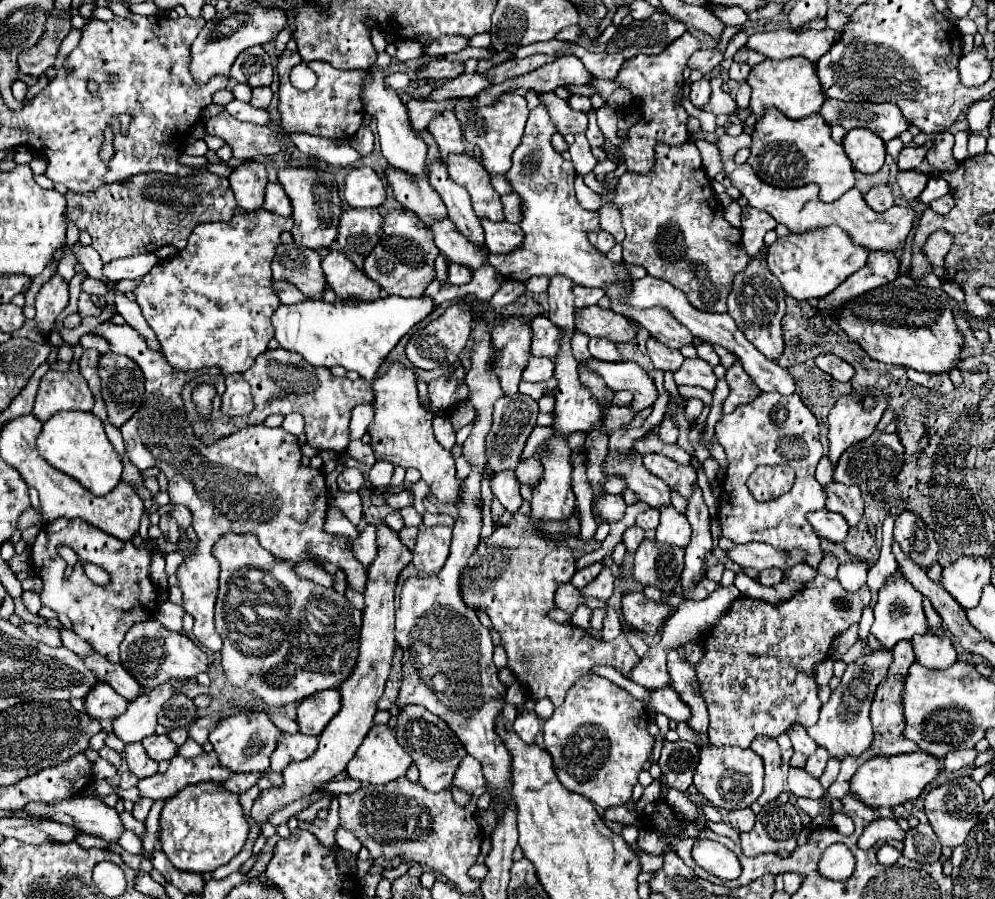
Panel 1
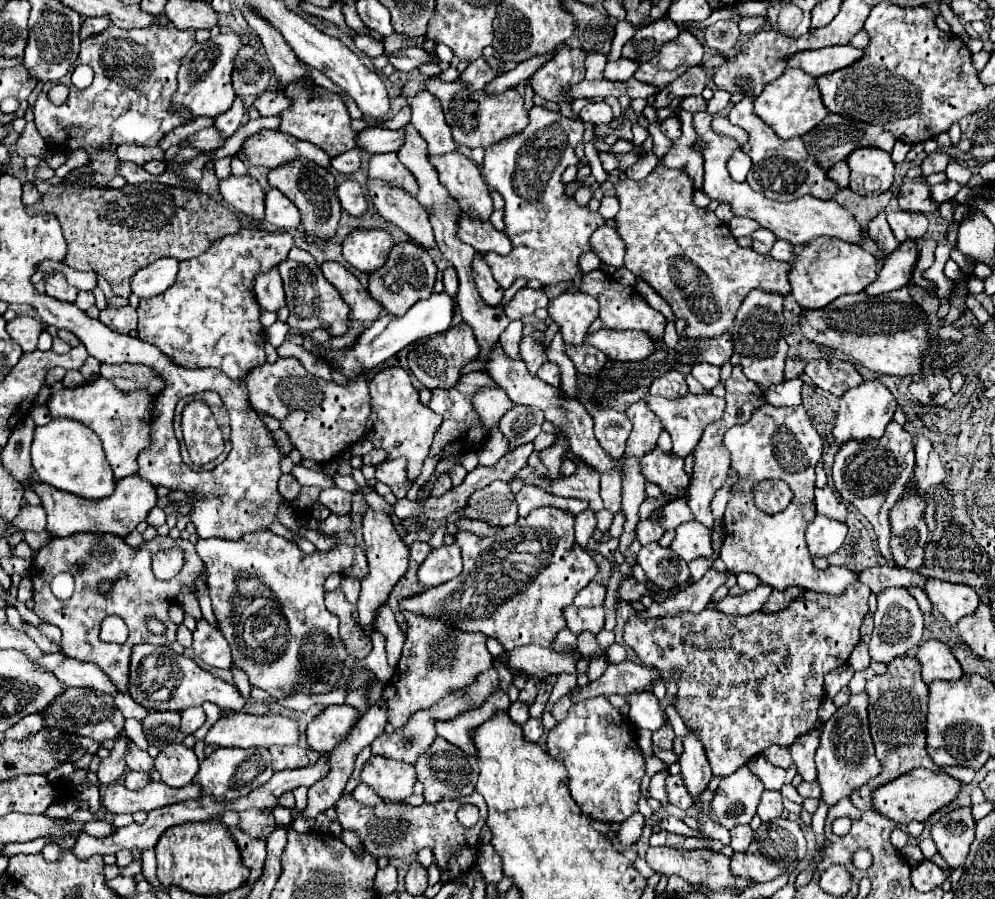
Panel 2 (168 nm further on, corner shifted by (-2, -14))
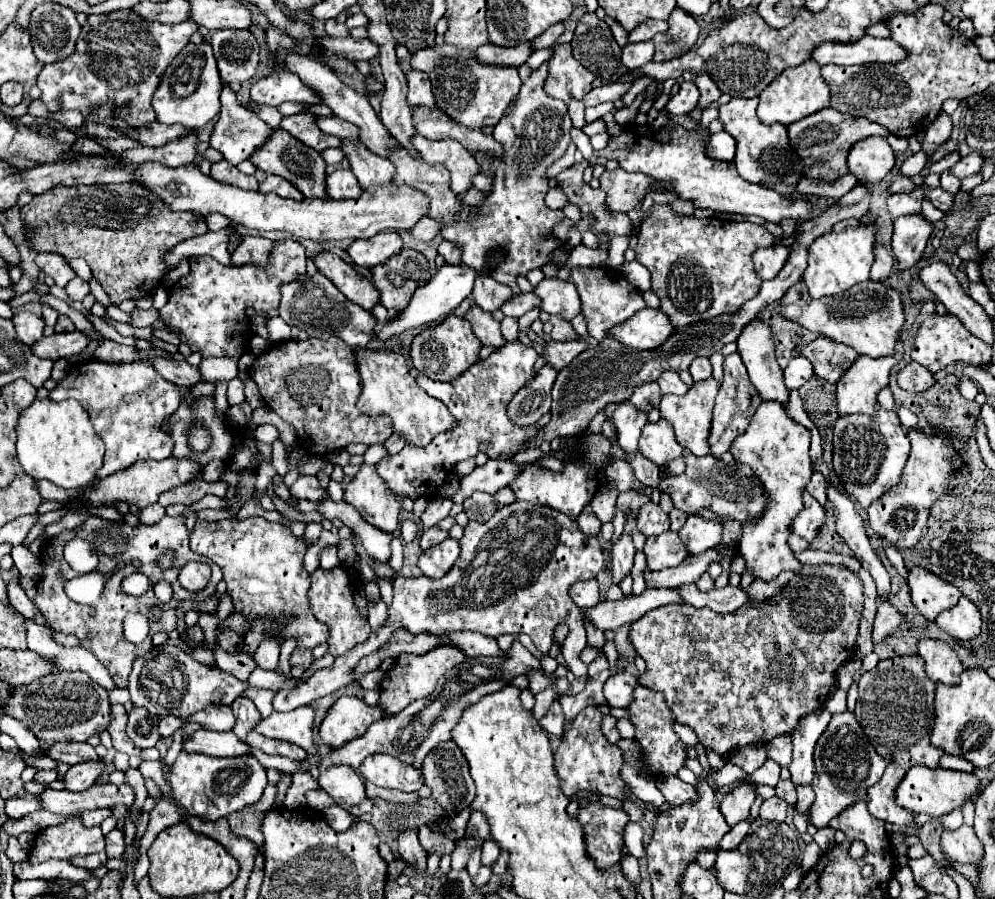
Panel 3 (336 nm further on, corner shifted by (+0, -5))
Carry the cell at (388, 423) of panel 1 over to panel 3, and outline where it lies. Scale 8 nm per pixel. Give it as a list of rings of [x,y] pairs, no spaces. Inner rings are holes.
[[[356,350],[358,356],[358,370],[362,374],[362,394],[356,402],[358,410],[368,416],[388,416],[392,420],[394,432],[402,434],[406,438],[406,444],[410,446],[428,446],[432,438],[452,426],[452,414],[448,414],[448,408],[428,396],[424,390],[418,388],[416,380],[410,376],[406,360],[402,354],[390,352],[390,350]]]

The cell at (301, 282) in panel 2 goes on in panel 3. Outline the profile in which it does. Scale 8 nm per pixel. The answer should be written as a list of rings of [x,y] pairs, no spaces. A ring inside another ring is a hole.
[[[316,272],[314,276],[300,274],[296,280],[282,284],[282,300],[280,300],[280,318],[290,324],[304,328],[310,336],[330,338],[332,334],[340,336],[354,348],[364,348],[372,338],[372,326],[376,326],[374,316],[352,304],[324,274]]]

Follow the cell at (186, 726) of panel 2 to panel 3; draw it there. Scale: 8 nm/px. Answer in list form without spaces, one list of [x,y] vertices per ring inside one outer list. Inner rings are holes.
[[[164,716],[160,720],[160,734],[162,736],[172,736],[174,730],[178,730],[182,726],[182,718],[178,716]]]

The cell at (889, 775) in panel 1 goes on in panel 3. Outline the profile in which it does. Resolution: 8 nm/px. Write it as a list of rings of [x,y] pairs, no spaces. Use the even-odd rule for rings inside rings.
[[[912,766],[908,770],[908,774],[904,776],[904,780],[898,784],[896,788],[896,804],[908,812],[914,814],[928,814],[932,818],[940,818],[948,812],[952,812],[954,808],[962,806],[968,798],[972,798],[978,790],[978,778],[974,774],[966,774],[966,772],[954,772],[954,770],[944,770],[944,768],[926,768],[926,766]]]

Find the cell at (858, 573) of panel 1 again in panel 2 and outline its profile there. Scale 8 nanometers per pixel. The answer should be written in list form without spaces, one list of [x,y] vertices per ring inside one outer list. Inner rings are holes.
[[[764,403],[746,425],[736,425],[726,431],[724,445],[732,455],[732,469],[740,475],[740,481],[732,487],[732,499],[722,521],[726,537],[720,559],[726,569],[736,575],[742,571],[752,573],[760,579],[760,585],[770,585],[778,591],[796,585],[808,591],[840,595],[848,585],[856,583],[856,573],[846,567],[816,569],[806,547],[804,531],[808,521],[816,515],[814,465],[822,457],[824,441],[812,427],[804,407],[774,407]],[[764,479],[780,479],[792,487],[794,499],[784,511],[768,515],[754,505],[754,485]]]

